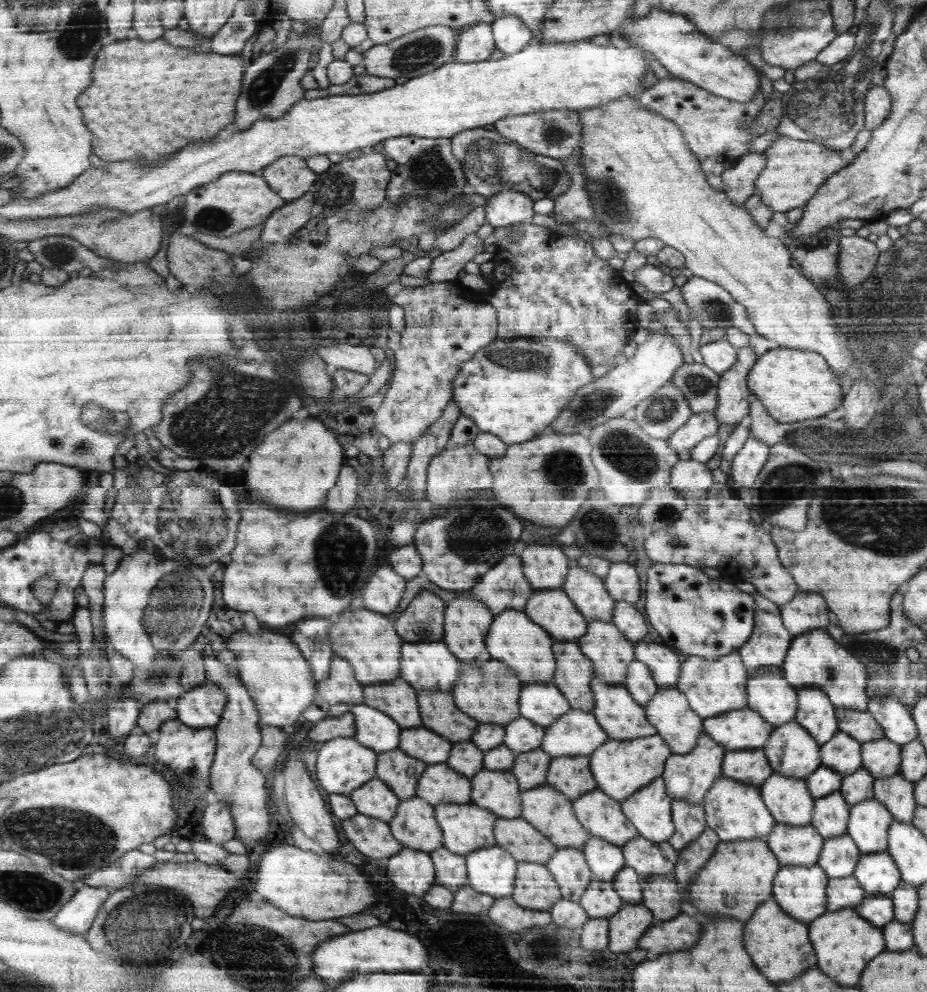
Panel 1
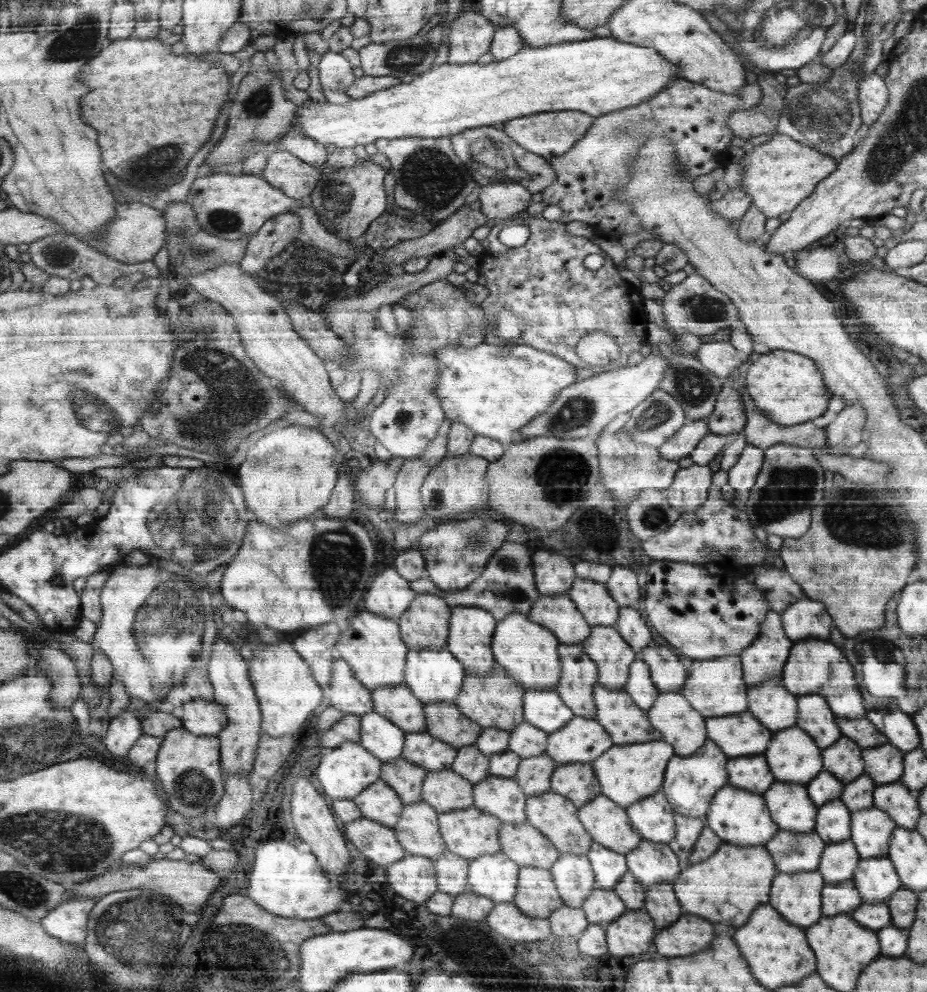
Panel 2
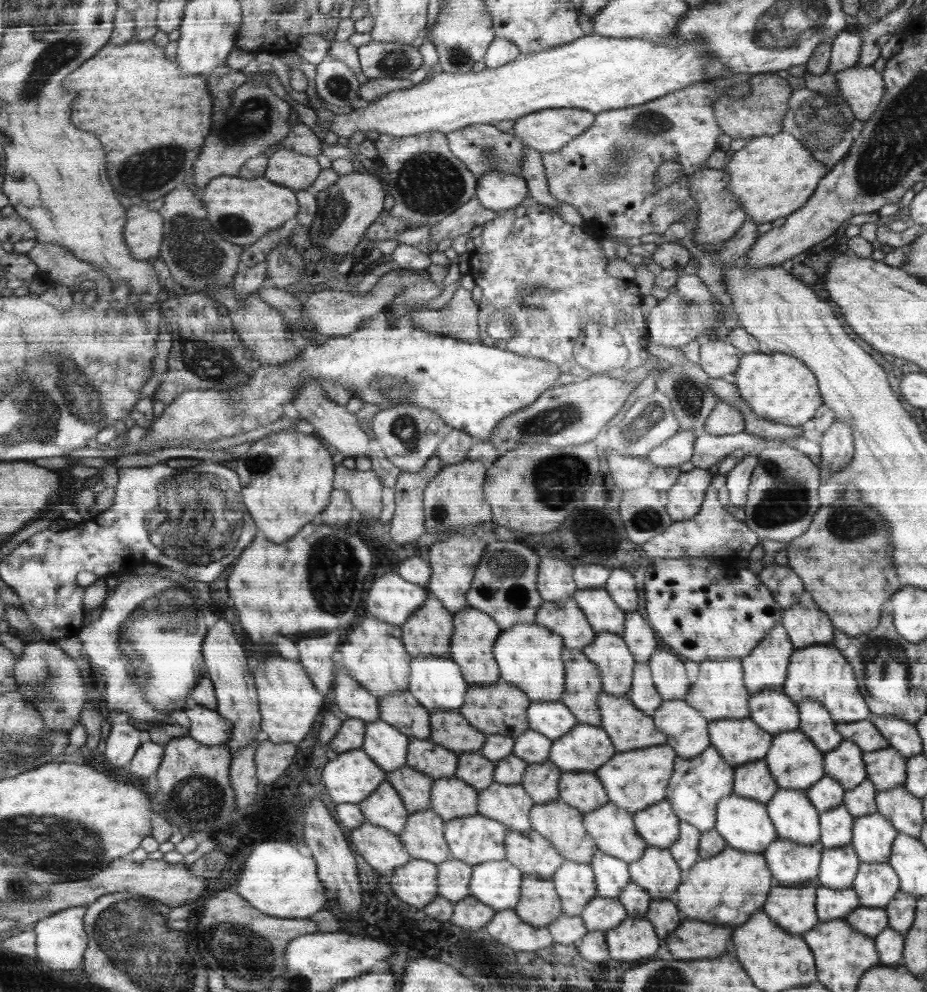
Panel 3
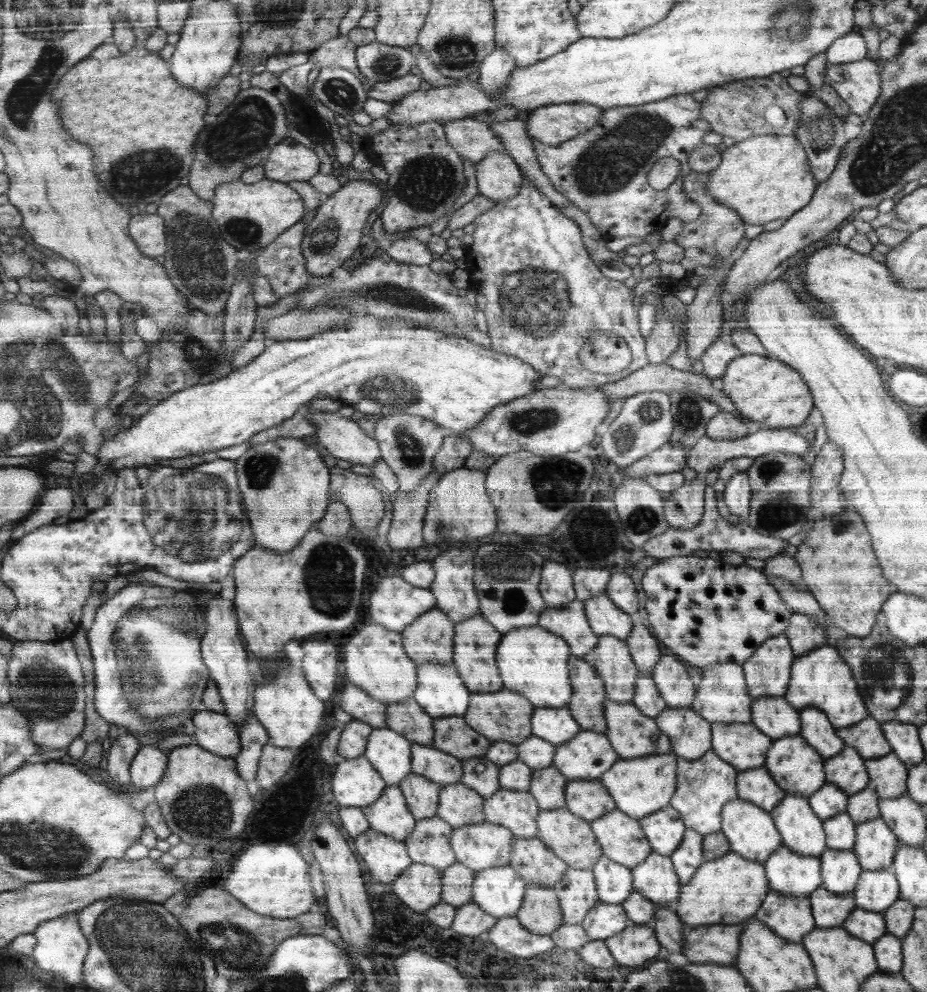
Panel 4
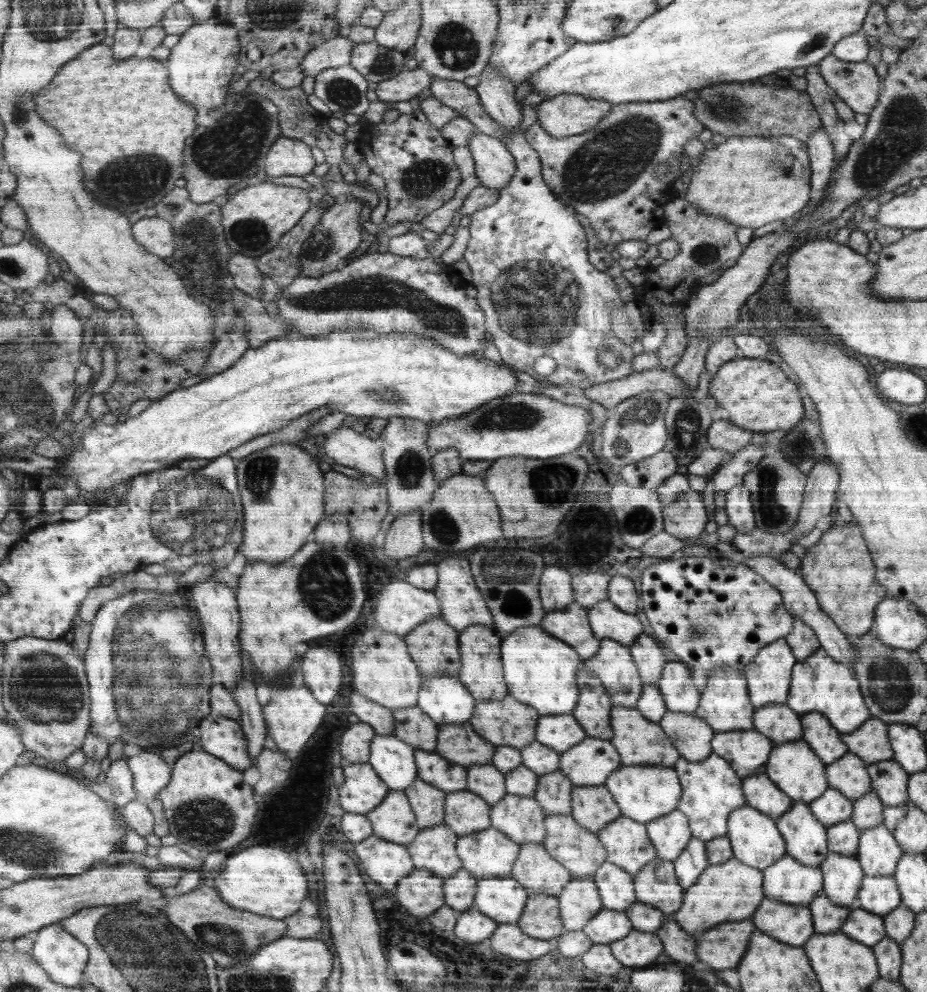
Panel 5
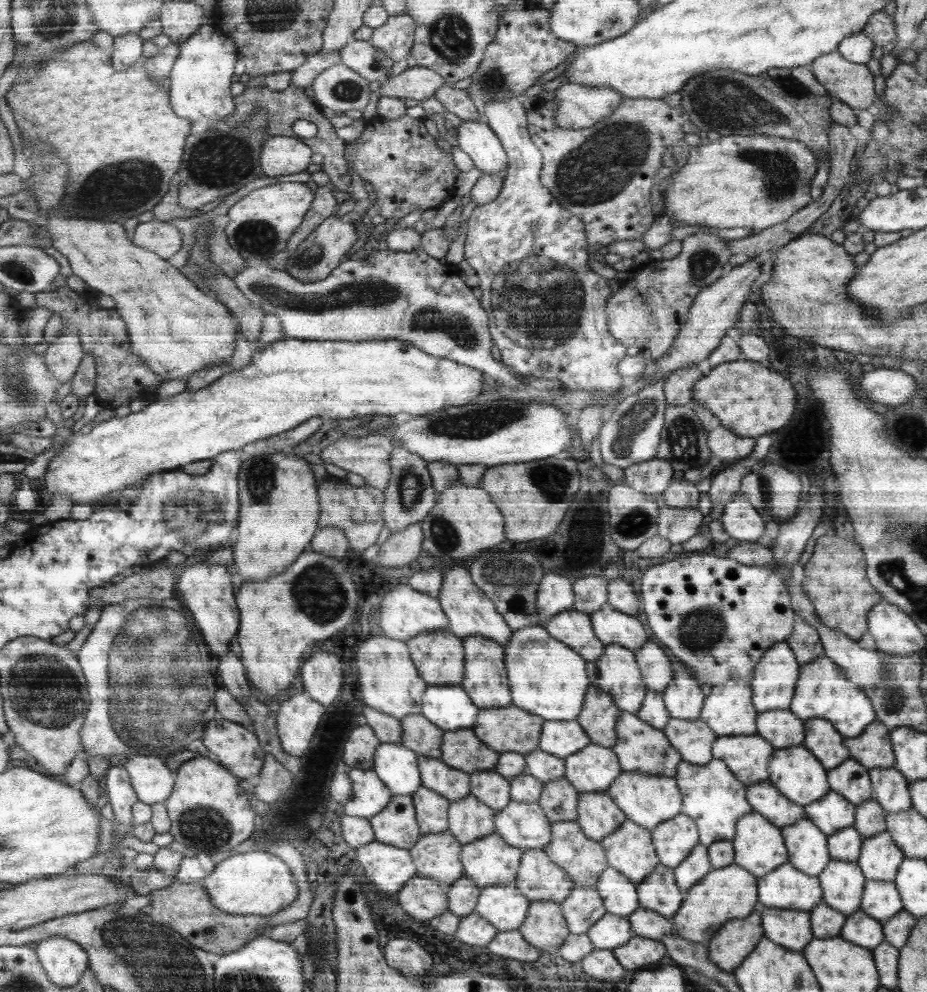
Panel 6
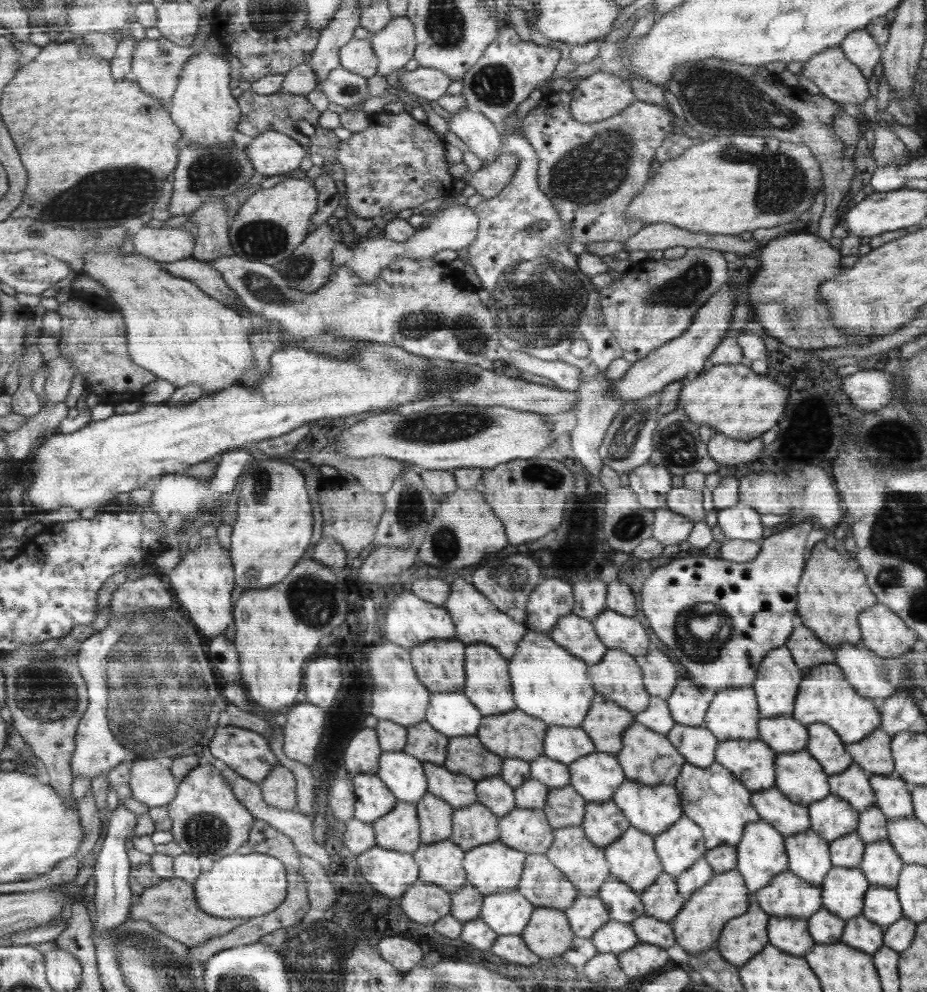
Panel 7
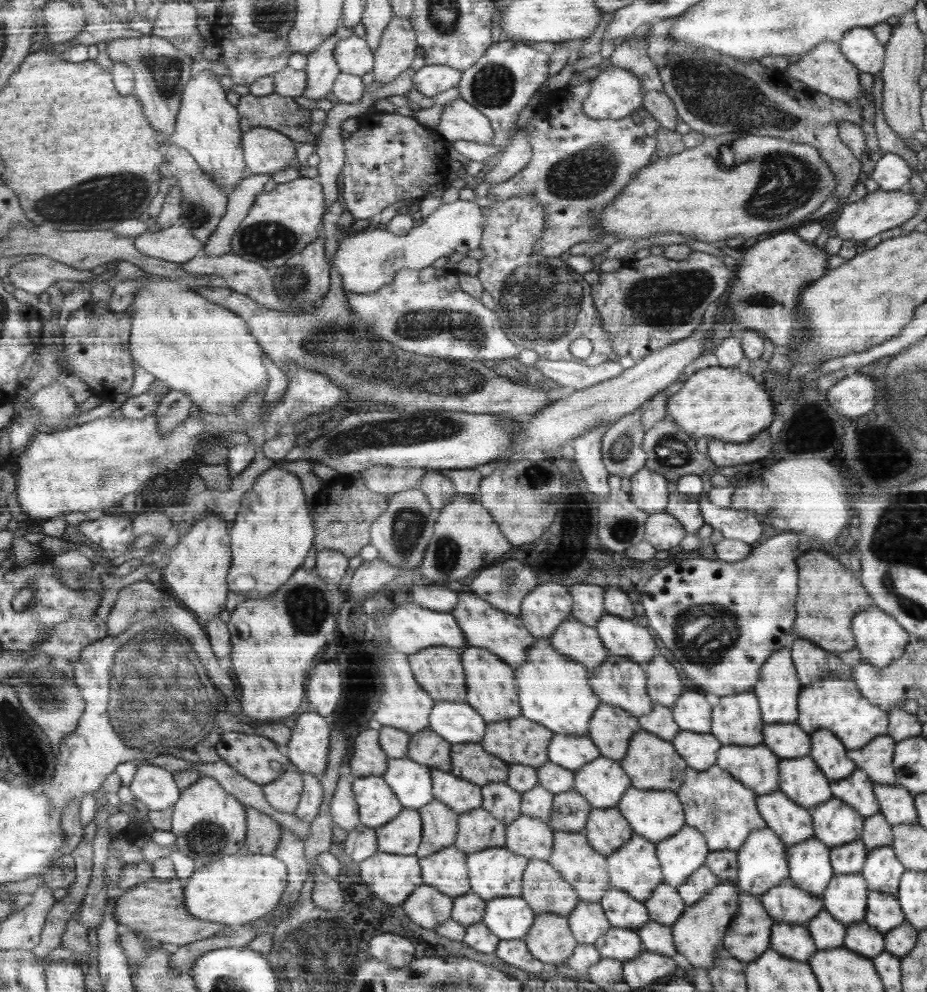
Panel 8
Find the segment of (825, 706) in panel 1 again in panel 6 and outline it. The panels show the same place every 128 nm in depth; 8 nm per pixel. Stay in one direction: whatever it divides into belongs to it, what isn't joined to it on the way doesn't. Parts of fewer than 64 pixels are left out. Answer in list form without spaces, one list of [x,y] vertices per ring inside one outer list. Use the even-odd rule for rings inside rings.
[[[808,720],[806,722],[806,740],[804,747],[827,768],[829,772],[848,761],[850,750],[845,743],[845,737],[838,734],[834,724],[826,720]]]

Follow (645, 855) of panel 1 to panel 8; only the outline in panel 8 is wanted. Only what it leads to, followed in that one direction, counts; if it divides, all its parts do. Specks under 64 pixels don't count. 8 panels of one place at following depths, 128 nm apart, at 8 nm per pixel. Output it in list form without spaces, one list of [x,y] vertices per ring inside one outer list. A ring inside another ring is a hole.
[[[664,883],[648,898],[646,907],[652,921],[672,926],[686,912],[687,905],[675,887]]]

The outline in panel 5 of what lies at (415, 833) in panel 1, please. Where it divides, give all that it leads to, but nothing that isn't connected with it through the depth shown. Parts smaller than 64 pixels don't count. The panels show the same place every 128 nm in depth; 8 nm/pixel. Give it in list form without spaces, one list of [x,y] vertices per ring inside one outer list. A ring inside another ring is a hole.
[[[447,825],[421,829],[407,849],[414,860],[415,868],[431,871],[444,880],[463,868],[458,855],[459,836]]]

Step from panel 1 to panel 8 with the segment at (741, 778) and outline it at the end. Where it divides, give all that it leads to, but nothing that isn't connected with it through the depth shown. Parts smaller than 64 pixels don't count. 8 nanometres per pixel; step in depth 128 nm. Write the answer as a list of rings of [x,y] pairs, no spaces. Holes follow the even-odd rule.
[[[782,791],[758,796],[759,814],[787,846],[799,845],[815,836],[813,811],[800,806]]]

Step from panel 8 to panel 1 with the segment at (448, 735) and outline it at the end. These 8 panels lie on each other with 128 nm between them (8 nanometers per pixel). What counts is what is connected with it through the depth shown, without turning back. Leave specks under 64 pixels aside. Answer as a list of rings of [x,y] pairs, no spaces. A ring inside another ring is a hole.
[[[443,641],[403,642],[401,677],[415,690],[451,692],[459,680],[462,661]]]

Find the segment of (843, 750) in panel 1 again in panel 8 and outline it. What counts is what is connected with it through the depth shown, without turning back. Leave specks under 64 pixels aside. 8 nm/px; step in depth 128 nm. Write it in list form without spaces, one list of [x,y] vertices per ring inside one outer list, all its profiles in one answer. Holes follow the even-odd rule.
[[[857,769],[851,777],[844,778],[843,781],[833,781],[831,788],[836,798],[854,807],[864,818],[882,812],[867,771]]]

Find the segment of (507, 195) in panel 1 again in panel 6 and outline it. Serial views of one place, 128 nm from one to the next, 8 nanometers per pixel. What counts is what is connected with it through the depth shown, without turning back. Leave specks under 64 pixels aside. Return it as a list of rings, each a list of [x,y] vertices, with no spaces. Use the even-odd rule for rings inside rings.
[[[468,119],[458,125],[457,140],[460,147],[483,173],[500,173],[507,170],[510,160],[500,137],[482,119]]]

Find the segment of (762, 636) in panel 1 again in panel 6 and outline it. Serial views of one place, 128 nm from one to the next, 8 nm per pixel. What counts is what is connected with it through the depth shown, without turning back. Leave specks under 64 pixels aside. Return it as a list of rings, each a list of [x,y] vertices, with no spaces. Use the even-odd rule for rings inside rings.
[[[780,642],[780,646],[772,645],[772,650],[763,655],[764,662],[756,666],[756,678],[751,680],[756,710],[788,710],[794,700],[801,666],[787,642]]]

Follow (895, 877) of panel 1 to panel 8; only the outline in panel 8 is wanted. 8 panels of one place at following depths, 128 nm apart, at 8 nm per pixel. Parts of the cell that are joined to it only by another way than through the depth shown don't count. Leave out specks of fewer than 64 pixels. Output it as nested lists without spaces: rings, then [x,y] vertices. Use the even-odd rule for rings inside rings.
[[[870,890],[864,922],[884,934],[892,929],[898,929],[905,921],[906,915],[896,895]]]

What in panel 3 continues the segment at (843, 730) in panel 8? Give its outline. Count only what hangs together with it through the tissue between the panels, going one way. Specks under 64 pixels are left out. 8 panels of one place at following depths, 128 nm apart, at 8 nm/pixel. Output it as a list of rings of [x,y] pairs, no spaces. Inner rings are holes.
[[[816,644],[816,646],[795,649],[787,671],[787,680],[782,691],[796,702],[808,700],[822,702],[830,711],[832,718],[844,724],[863,721],[872,714],[868,710],[866,701],[858,692],[854,667],[851,663],[846,662],[840,650],[831,644]]]

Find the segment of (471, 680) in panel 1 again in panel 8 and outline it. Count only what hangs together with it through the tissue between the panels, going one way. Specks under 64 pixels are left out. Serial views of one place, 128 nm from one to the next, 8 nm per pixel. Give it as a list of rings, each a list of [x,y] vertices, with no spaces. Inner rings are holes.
[[[520,716],[512,718],[510,721],[487,722],[486,736],[479,743],[484,751],[491,752],[492,755],[502,759],[506,764],[520,764],[538,769],[550,761],[547,751],[550,749],[554,736],[554,731],[548,730],[548,727]]]

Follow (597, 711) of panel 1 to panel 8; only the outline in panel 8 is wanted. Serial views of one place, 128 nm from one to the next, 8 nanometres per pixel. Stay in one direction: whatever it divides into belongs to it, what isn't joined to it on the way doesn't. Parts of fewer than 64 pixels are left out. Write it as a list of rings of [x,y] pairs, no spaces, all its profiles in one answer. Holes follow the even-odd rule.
[[[641,728],[631,738],[627,757],[622,760],[621,766],[631,778],[631,786],[637,790],[668,790],[677,792],[686,781],[687,762],[676,752],[671,741],[662,739]]]

